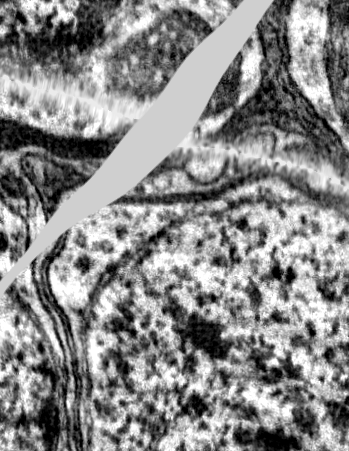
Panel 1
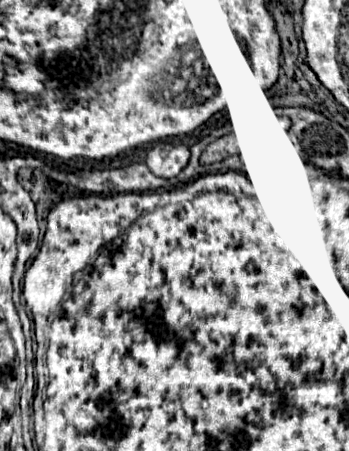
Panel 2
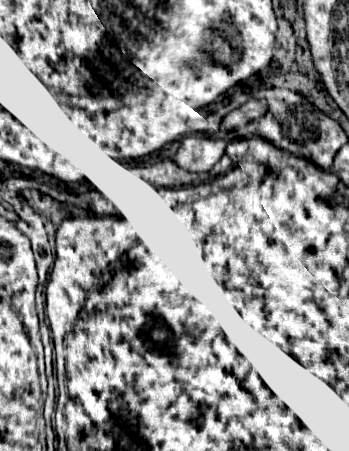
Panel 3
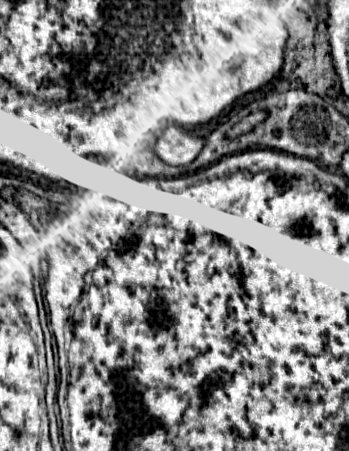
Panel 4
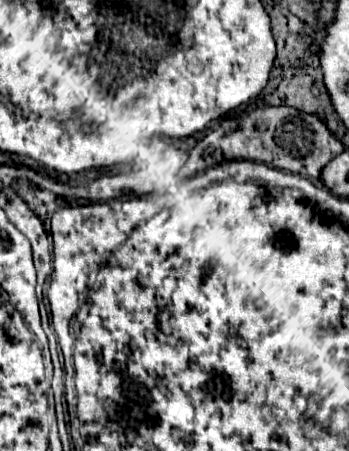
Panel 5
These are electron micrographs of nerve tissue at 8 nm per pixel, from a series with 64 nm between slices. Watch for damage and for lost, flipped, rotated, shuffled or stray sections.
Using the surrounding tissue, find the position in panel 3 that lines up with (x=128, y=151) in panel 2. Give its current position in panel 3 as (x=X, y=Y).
(x=158, y=147)

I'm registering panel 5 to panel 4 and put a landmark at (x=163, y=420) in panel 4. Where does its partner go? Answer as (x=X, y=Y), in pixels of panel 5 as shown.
(x=169, y=416)

